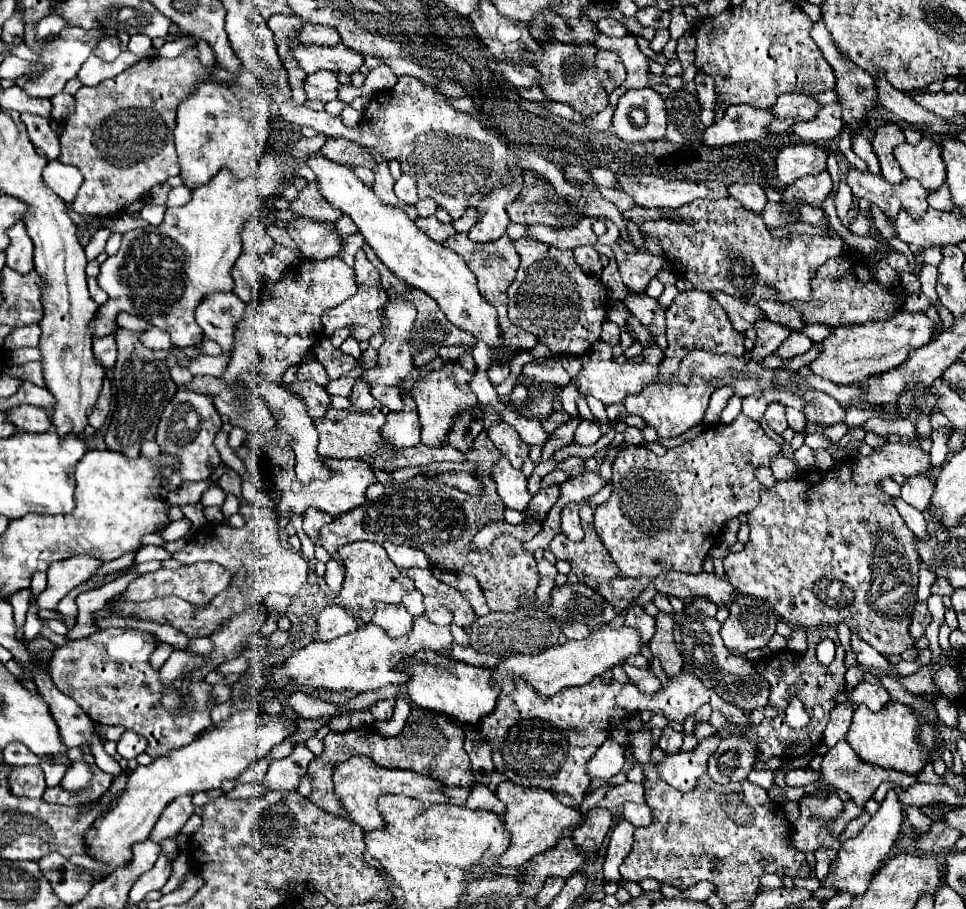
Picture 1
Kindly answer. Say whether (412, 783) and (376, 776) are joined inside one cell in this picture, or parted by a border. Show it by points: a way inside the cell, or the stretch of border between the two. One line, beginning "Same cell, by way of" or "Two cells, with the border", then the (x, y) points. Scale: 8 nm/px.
Same cell, by way of (408, 779)

